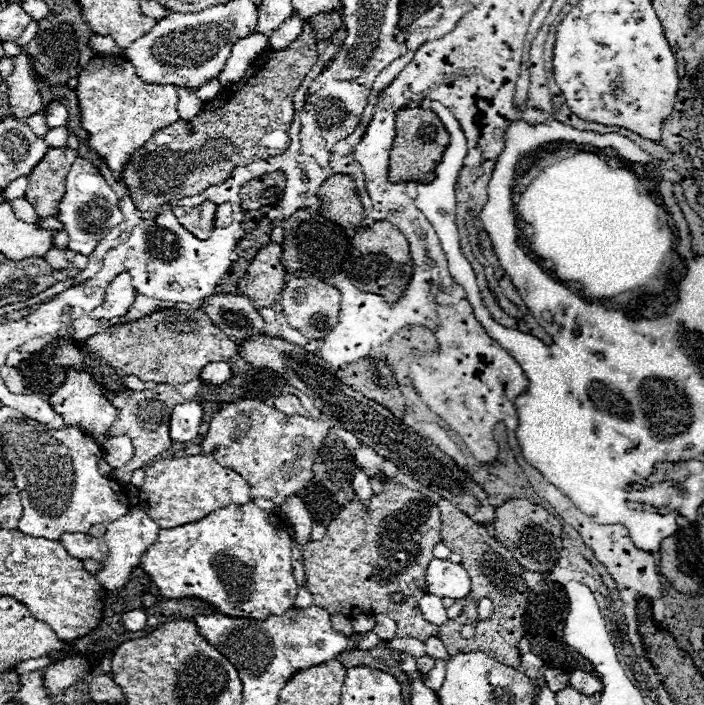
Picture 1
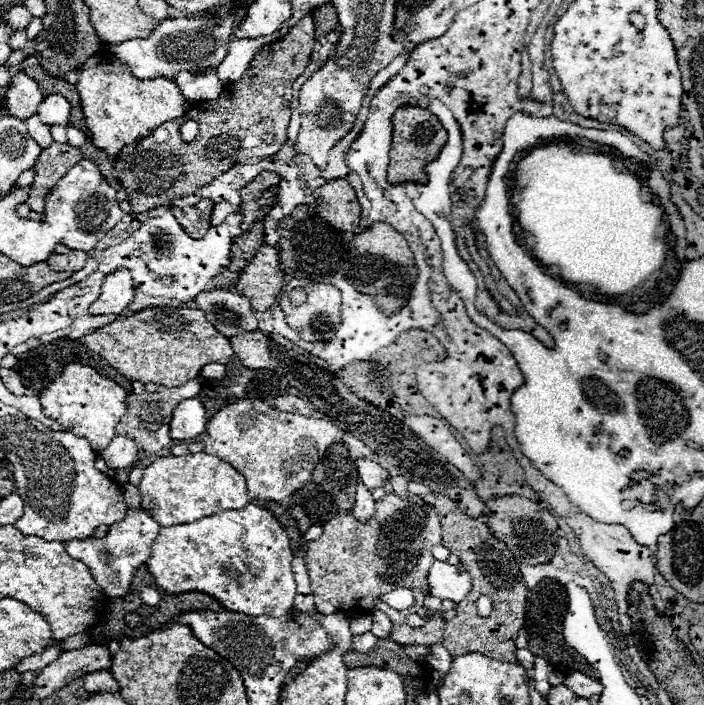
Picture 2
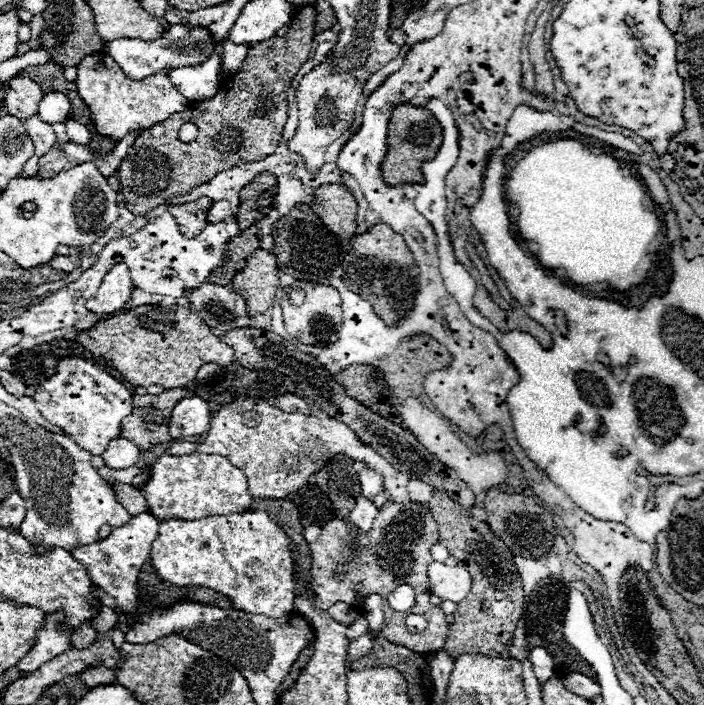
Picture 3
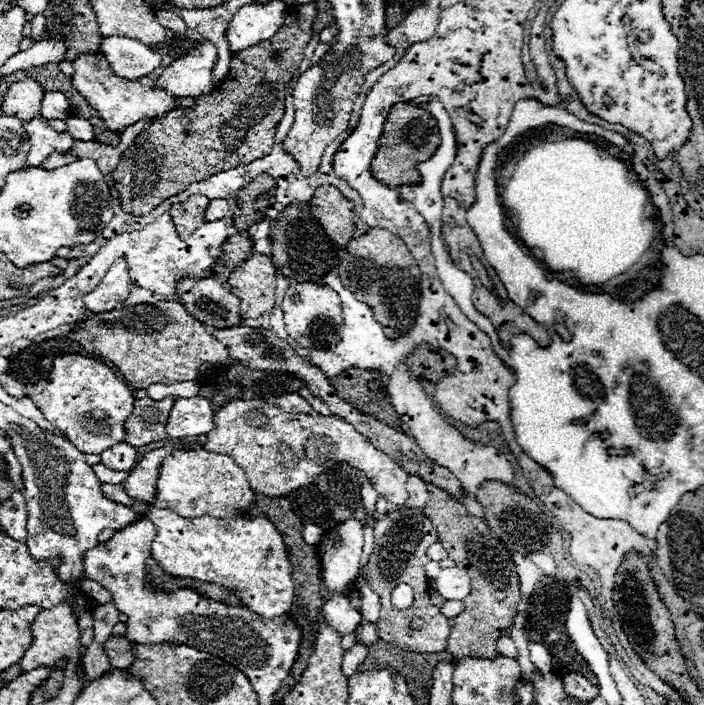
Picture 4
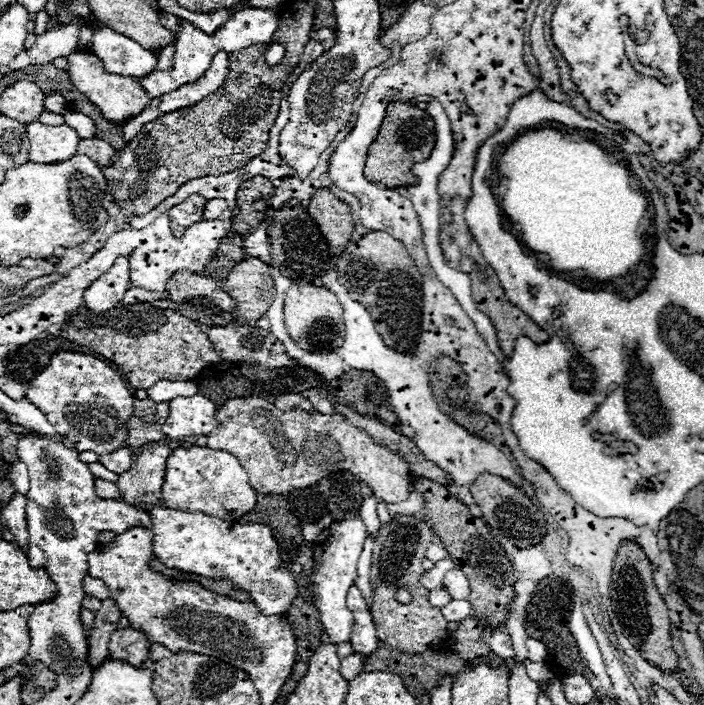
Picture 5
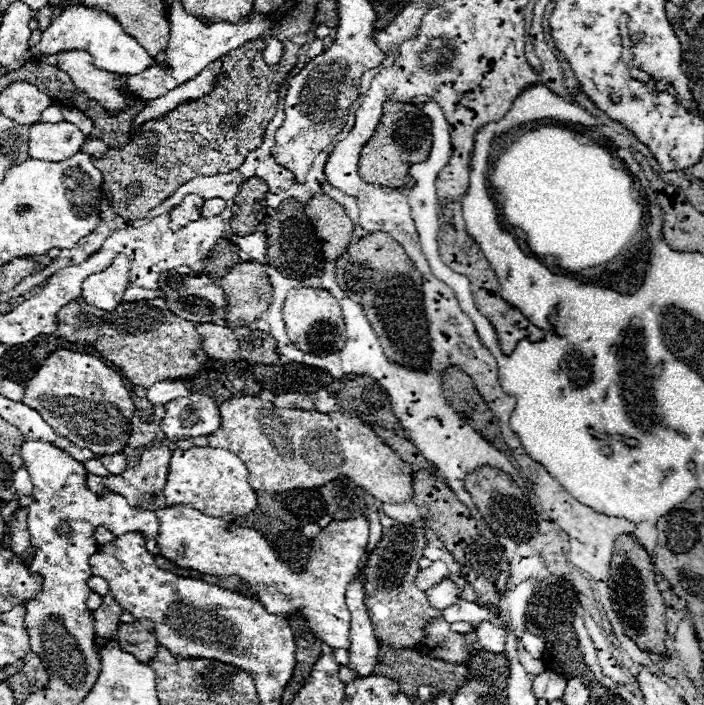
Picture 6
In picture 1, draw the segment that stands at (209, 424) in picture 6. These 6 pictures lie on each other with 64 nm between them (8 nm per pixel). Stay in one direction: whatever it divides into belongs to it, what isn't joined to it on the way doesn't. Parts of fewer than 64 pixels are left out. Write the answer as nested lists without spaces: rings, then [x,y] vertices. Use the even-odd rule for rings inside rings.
[[[194,400],[178,404],[170,416],[170,438],[174,442],[190,442],[198,438],[202,426],[202,406]]]

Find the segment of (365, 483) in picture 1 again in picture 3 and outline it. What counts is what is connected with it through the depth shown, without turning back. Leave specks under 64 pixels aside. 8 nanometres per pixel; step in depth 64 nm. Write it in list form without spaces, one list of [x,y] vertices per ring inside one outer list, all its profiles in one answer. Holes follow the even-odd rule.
[[[362,494],[358,496],[358,500],[356,500],[356,506],[354,506],[354,510],[350,512],[350,522],[354,522],[358,528],[362,528],[362,530],[368,530],[370,532],[370,528],[372,528],[372,520],[376,518],[376,514],[378,514],[378,510],[376,510],[376,506],[372,504],[372,502],[368,502]]]

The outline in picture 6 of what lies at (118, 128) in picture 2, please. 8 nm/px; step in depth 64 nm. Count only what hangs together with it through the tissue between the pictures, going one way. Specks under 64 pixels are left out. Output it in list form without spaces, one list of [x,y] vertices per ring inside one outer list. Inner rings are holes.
[[[64,50],[64,52],[58,52],[56,56],[58,56],[58,68],[70,76],[74,86],[84,90],[90,98],[98,100],[106,110],[112,112],[126,106],[126,100],[120,94],[120,90],[128,92],[128,88],[122,82],[122,78],[112,72],[98,70],[92,64],[92,58],[88,52]]]

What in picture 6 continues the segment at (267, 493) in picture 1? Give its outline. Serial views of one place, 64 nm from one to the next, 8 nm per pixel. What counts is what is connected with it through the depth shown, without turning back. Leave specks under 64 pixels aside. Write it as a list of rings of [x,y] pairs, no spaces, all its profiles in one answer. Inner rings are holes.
[[[236,396],[220,404],[220,418],[220,430],[208,436],[208,446],[236,452],[248,466],[248,484],[254,490],[320,488],[336,478],[348,478],[384,504],[404,504],[414,498],[412,466],[356,416],[276,408],[272,402],[262,402],[256,396]]]

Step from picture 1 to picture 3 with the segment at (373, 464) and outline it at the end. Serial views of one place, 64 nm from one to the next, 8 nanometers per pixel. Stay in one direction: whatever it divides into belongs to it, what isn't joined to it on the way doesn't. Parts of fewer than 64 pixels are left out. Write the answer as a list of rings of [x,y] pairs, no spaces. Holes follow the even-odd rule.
[[[362,468],[362,472],[360,472],[360,484],[362,484],[364,498],[368,498],[370,502],[374,500],[374,496],[378,492],[382,492],[382,476],[372,472],[370,468]]]

